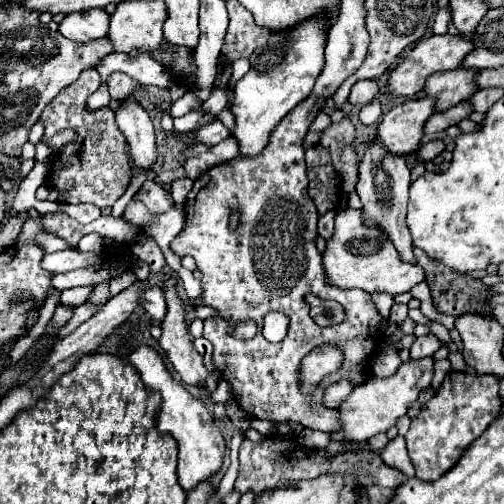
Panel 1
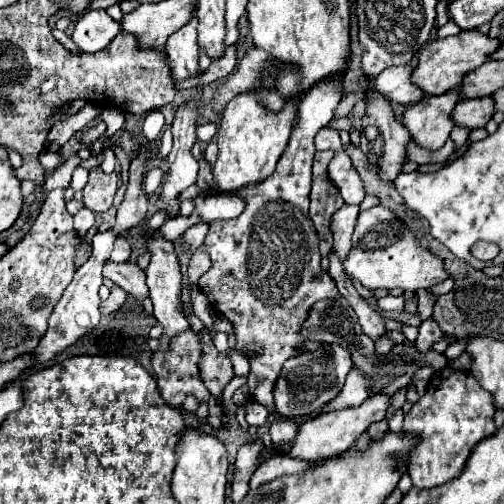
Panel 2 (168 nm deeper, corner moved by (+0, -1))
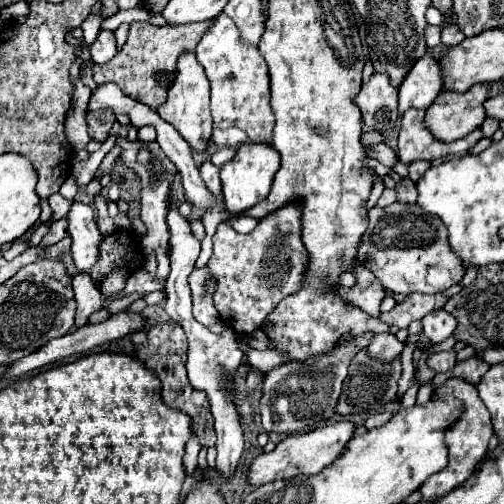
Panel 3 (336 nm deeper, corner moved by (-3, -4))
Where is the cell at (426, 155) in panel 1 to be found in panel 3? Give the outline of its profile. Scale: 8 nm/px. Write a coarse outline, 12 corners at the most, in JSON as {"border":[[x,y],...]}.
{"border":[[406,110],[398,158],[438,160],[466,154],[480,130],[442,144],[424,126],[424,110]]}

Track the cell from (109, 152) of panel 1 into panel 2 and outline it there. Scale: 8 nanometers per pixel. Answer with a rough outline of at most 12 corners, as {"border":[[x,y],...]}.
{"border":[[89,171],[83,189],[87,209],[101,213],[113,205],[117,173]]}

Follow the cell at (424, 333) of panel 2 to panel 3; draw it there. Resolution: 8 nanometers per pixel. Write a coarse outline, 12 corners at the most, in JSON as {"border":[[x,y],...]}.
{"border":[[434,310],[422,320],[424,338],[444,342],[456,328],[446,310]]}

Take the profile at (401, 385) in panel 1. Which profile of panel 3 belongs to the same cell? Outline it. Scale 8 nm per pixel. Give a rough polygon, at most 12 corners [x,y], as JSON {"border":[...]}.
{"border":[[356,424],[286,436],[260,454],[248,482],[318,474],[346,452]]}

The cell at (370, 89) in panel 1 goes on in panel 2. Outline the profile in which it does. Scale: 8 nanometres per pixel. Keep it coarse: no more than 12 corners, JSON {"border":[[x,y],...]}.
{"border":[[411,65],[385,69],[369,87],[401,105],[423,99]]}

